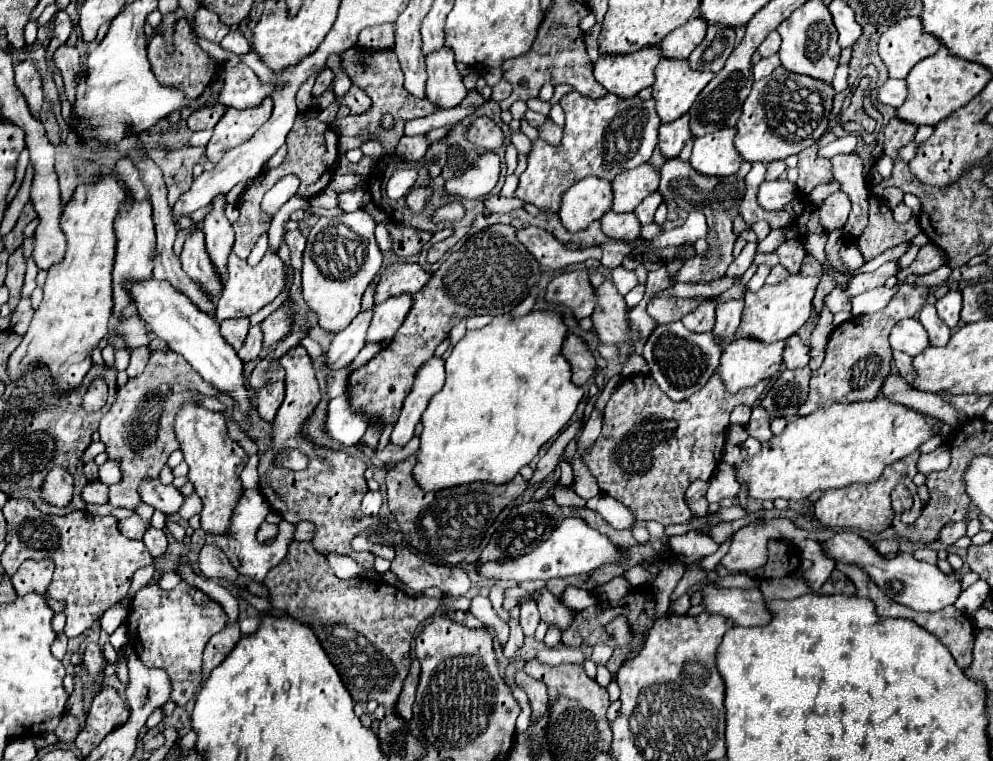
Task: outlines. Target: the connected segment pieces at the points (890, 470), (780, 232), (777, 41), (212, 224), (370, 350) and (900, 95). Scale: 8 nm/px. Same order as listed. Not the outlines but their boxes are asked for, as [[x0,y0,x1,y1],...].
[[815,452,923,532],[757,229,785,253],[759,30,781,58],[203,194,235,274],[349,342,383,372],[877,78,909,108]]

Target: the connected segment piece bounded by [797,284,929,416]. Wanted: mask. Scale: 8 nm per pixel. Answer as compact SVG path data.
M903 284L899 286L897 294L891 298L891 302L875 314L863 314L863 316L853 316L847 322L839 324L827 344L825 350L825 362L823 366L813 372L811 376L811 390L805 400L805 404L799 408L797 416L811 414L813 410L821 406L829 406L833 402L859 402L859 400L873 400L889 376L891 368L891 346L889 346L889 332L891 328L903 320L915 316L929 298L929 288L927 286L915 286L915 284Z

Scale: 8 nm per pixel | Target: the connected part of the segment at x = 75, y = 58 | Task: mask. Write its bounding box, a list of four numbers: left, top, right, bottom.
[55,46,83,106]

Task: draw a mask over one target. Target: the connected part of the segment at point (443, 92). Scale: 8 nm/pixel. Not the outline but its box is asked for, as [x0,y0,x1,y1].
[425,48,467,108]

